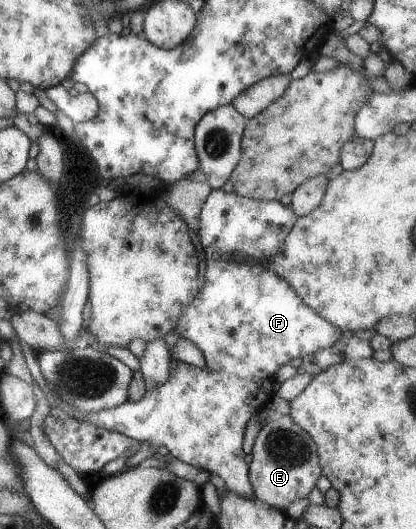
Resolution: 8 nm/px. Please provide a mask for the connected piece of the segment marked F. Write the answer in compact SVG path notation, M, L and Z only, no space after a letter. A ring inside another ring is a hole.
M213 189L204 201L199 215L200 229L196 240L205 251L207 265L205 284L203 286L201 284L196 300L191 301L176 325L180 338L192 340L203 352L206 360L203 367L178 362L163 384L156 389L146 391L146 395L138 401L127 400L115 408L96 413L79 413L48 390L32 348L28 344L21 343L19 339L17 343L21 346L31 377L46 392L52 402L52 408L67 409L75 418L89 421L110 431L120 432L138 443L147 441L153 449L166 446L171 458L208 473L215 472L223 478L229 491L255 499L243 450L247 421L255 413L260 413L266 406L275 402L274 374L283 365L292 358L303 358L333 346L343 331L309 308L283 277L266 266L270 258L280 251L298 219L290 205L283 206L279 201L242 197L235 192L225 193L221 189Z

